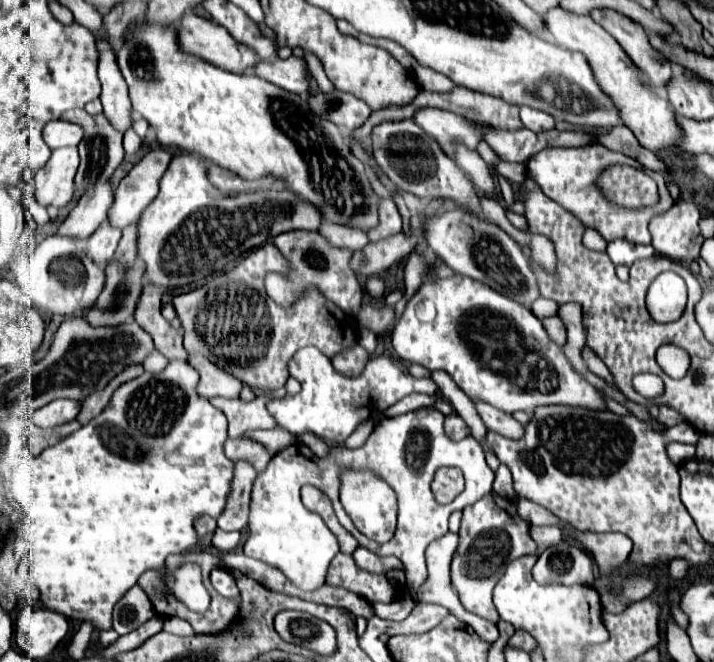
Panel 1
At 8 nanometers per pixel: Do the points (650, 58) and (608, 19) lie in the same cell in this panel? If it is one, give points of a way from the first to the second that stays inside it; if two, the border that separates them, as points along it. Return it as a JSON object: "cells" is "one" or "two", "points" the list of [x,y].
{"cells":"one","points":[[640,52]]}

